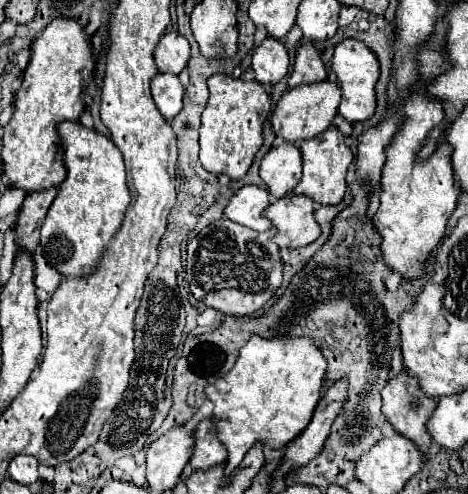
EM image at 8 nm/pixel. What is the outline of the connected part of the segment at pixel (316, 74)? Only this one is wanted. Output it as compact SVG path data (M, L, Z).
M298 44L296 60L294 60L294 72L288 80L288 86L300 86L300 84L314 84L328 78L326 66L320 60L318 50L312 44Z

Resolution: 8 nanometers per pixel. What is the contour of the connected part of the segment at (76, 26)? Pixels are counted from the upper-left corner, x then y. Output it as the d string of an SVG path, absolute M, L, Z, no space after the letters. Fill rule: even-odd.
M52 20L32 42L30 62L24 70L22 84L16 90L14 116L2 130L4 174L8 176L12 188L20 188L28 194L14 224L18 250L26 250L30 254L36 252L42 222L52 200L56 198L56 188L52 186L58 186L64 180L64 164L56 124L62 120L80 120L80 114L84 110L82 88L92 70L92 42L86 36L80 20Z

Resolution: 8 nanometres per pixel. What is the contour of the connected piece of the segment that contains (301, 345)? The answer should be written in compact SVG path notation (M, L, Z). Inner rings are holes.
M252 336L248 340L248 344L240 350L240 356L234 368L224 378L218 378L214 384L208 384L204 388L206 398L212 400L214 404L212 420L216 426L216 436L228 450L228 458L226 458L228 476L242 462L242 458L254 446L254 442L270 444L272 448L280 450L306 428L320 400L324 372L326 372L326 358L322 356L322 352L314 346L310 338L270 338L266 340L260 336Z

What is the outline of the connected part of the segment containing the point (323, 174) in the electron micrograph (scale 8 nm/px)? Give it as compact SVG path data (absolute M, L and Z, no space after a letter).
M330 126L320 138L304 140L302 144L298 144L298 148L302 154L302 180L294 188L294 192L308 196L322 206L340 204L346 192L346 172L350 162L354 160L354 154L344 144L344 136L338 132L336 126Z

